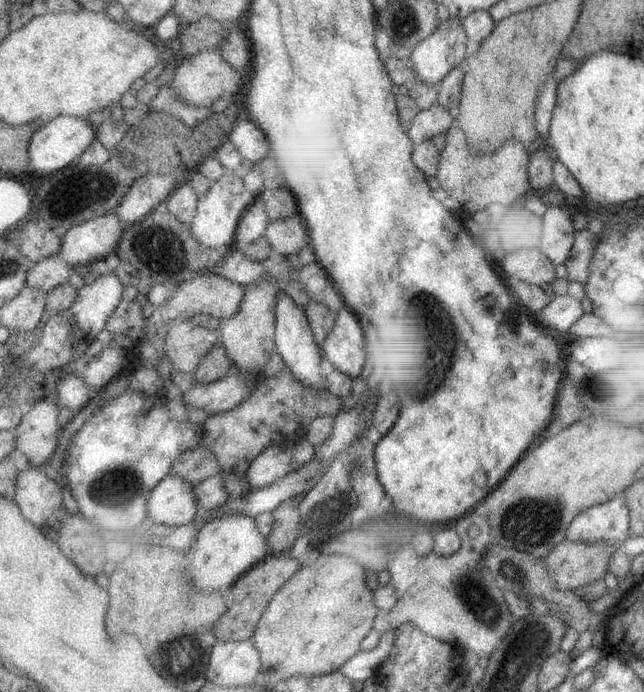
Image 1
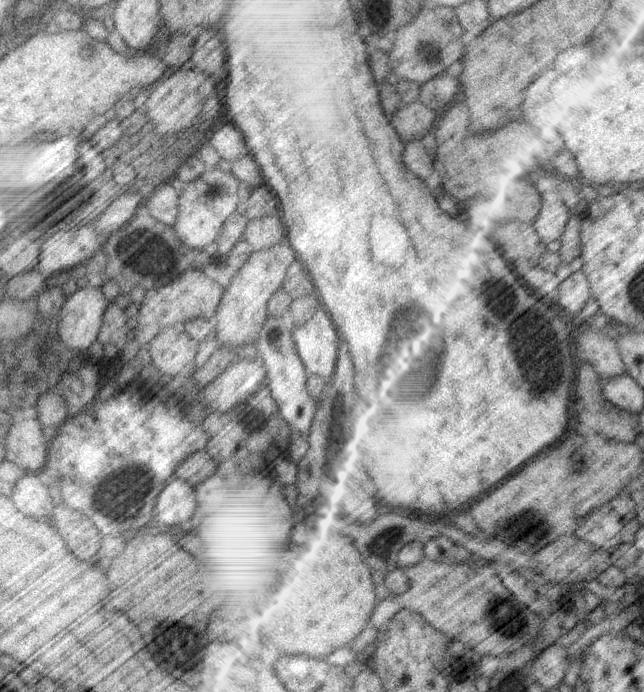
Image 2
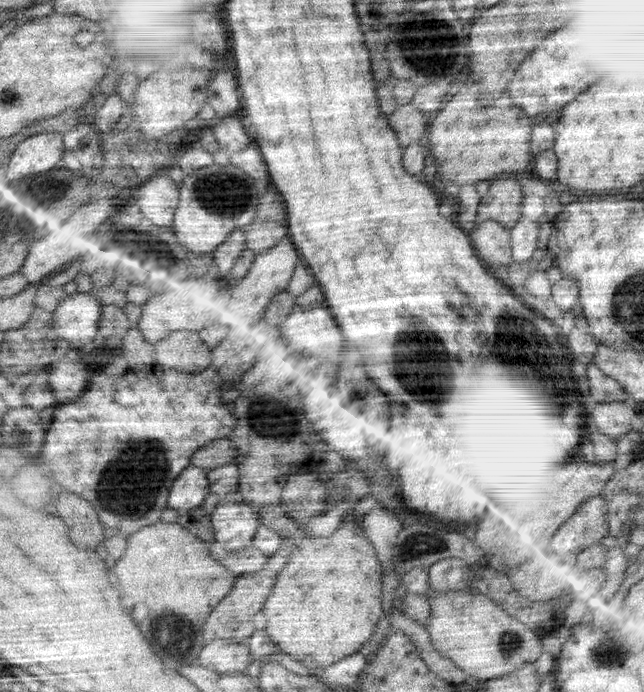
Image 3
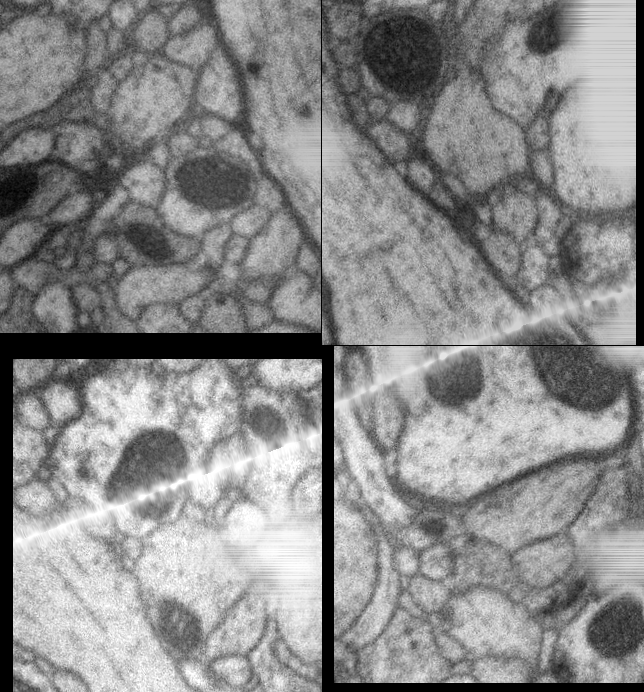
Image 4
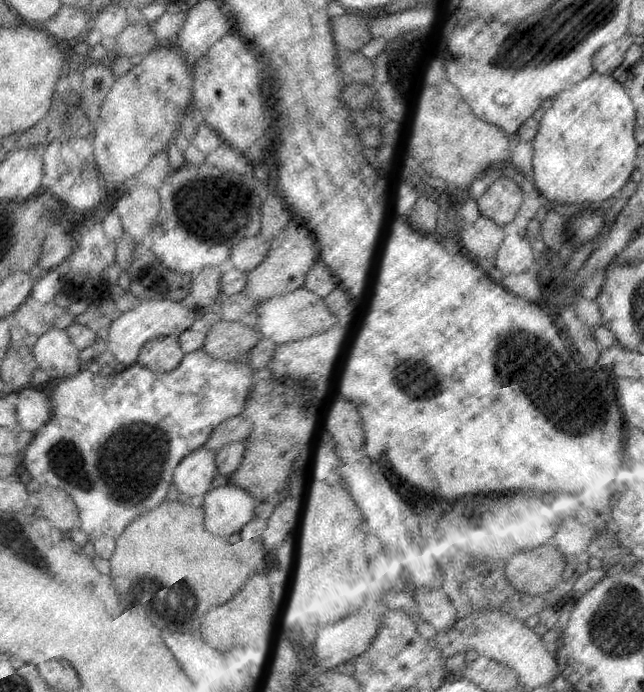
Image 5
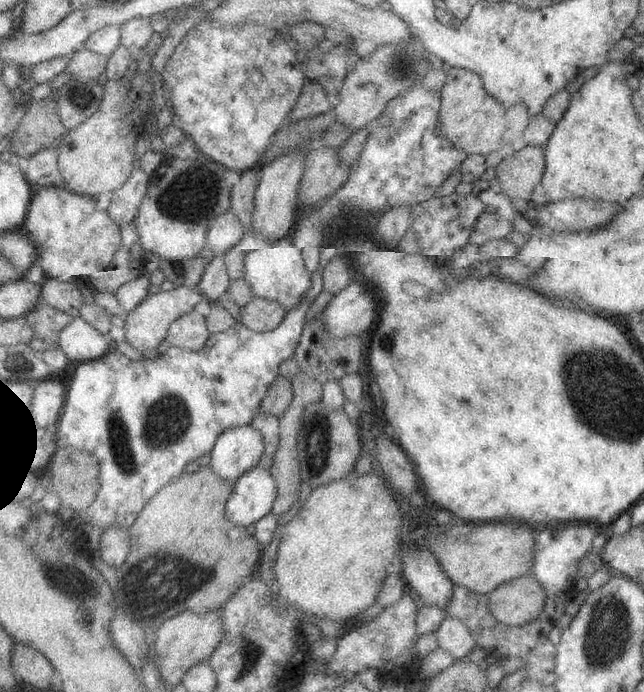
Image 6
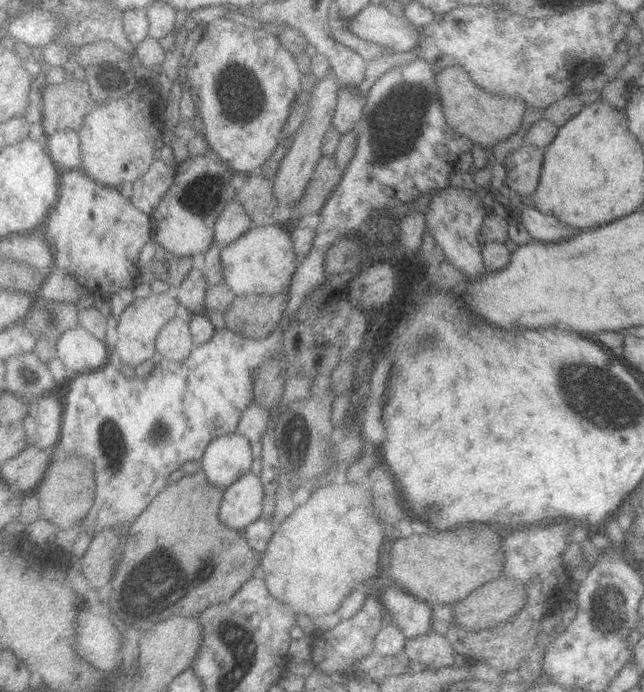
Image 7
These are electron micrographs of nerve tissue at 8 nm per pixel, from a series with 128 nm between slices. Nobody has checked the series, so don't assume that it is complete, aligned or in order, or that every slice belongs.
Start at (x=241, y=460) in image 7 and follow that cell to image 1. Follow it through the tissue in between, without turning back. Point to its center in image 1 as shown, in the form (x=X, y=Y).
(x=173, y=501)

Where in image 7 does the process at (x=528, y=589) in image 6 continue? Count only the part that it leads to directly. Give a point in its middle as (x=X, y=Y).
(x=491, y=605)

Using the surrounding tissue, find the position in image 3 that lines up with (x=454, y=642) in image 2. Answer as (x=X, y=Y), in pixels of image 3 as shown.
(x=452, y=664)

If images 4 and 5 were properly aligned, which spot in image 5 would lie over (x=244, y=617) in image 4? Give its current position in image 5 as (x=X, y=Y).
(x=254, y=600)

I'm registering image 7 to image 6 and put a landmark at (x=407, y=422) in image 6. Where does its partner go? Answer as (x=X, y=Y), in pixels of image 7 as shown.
(x=391, y=430)

